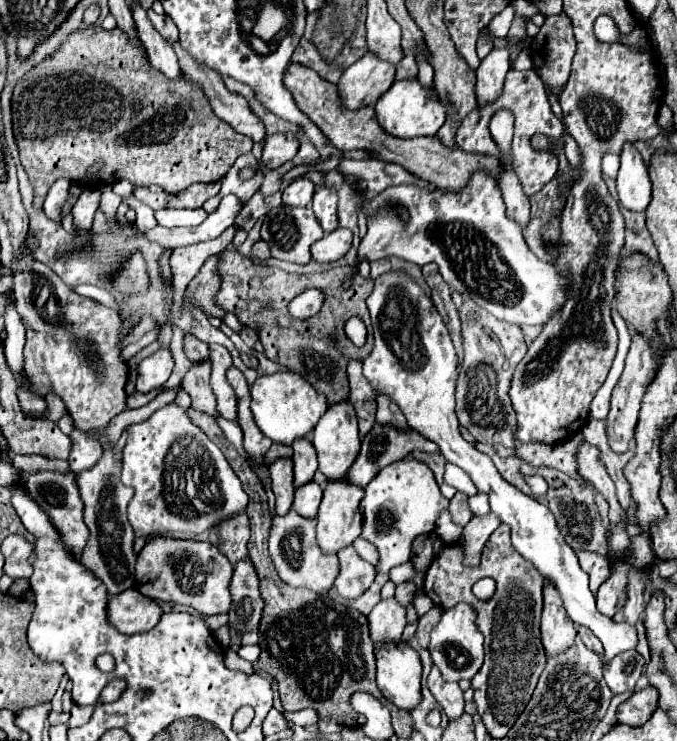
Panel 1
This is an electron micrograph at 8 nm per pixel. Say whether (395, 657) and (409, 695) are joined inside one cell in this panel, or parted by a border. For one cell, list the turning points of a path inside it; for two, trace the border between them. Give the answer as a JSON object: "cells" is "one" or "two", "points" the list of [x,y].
{"cells":"one","points":[[407,695]]}

